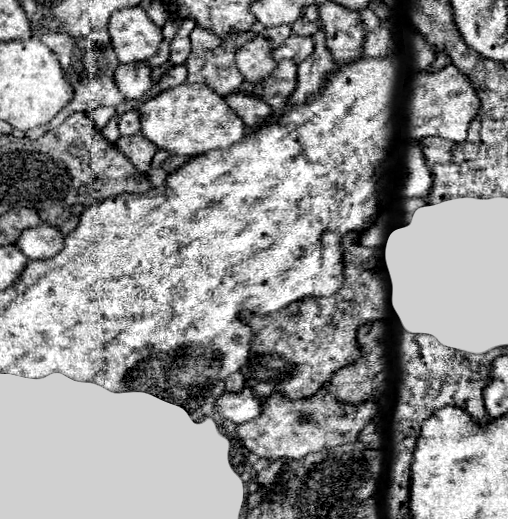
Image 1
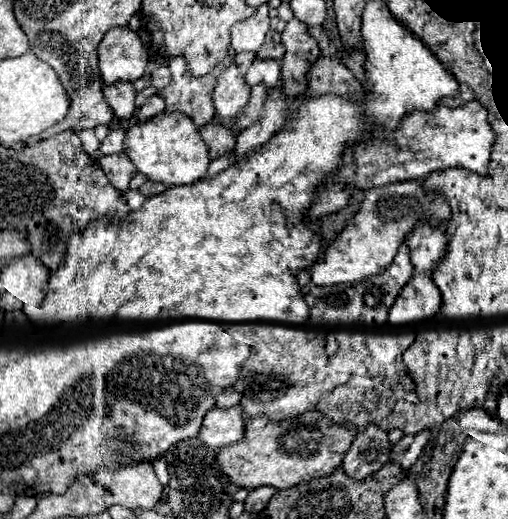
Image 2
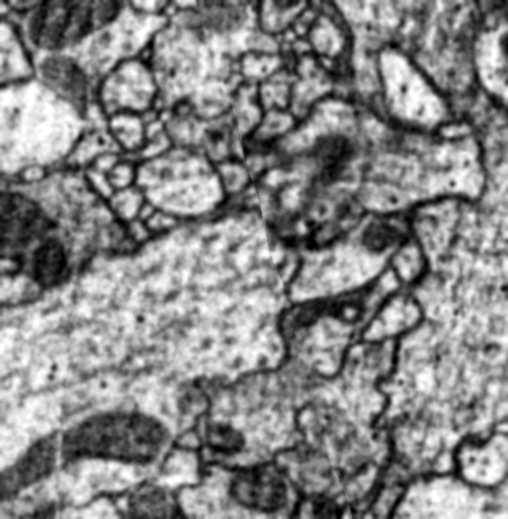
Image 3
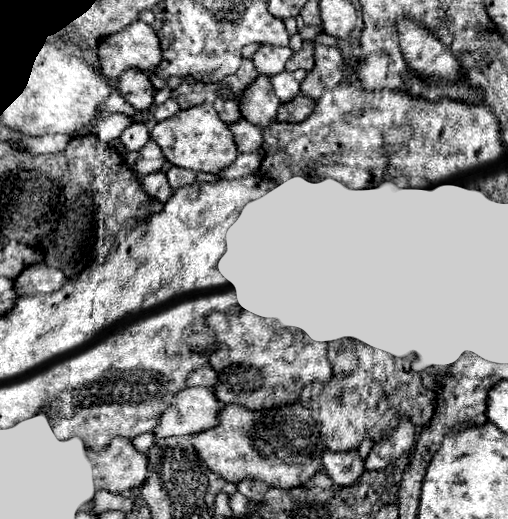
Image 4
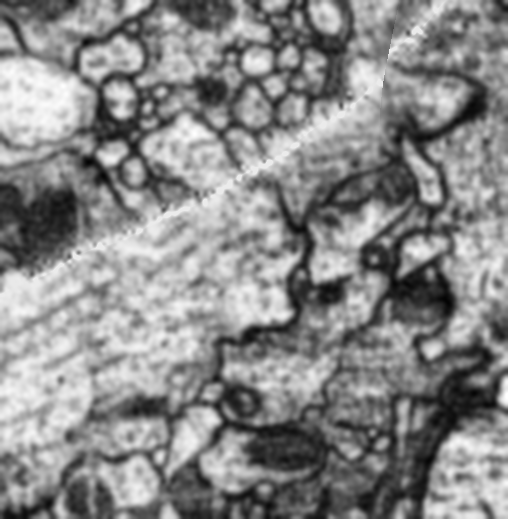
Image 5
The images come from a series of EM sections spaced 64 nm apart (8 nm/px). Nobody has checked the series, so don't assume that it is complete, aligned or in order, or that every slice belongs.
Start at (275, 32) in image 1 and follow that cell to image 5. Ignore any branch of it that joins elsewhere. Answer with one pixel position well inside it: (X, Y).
(253, 110)

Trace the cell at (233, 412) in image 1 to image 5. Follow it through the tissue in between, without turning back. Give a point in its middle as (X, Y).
(194, 433)

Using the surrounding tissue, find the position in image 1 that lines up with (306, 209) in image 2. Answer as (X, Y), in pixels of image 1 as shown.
(359, 168)

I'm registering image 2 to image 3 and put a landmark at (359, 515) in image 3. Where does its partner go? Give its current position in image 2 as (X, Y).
(416, 476)

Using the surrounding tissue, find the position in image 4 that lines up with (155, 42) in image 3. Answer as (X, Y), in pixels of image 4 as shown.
(157, 7)

